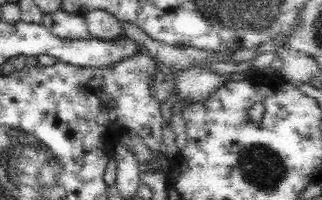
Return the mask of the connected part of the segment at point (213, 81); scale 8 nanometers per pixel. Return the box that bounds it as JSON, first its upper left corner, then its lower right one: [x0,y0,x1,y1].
[178,68,223,106]

